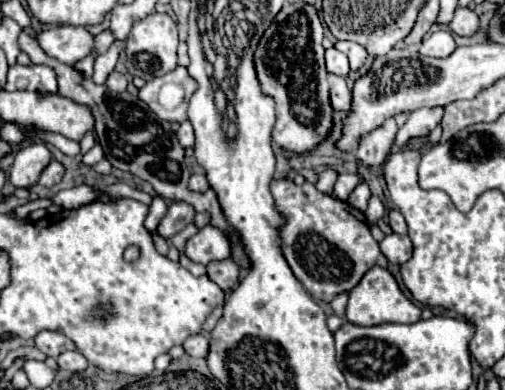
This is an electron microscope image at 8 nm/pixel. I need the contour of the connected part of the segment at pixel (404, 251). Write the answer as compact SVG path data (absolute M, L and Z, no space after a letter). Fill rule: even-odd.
M390 234L380 242L381 252L390 260L390 263L404 264L412 258L412 240L408 236Z

